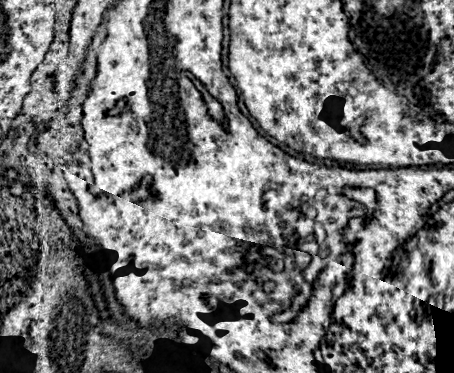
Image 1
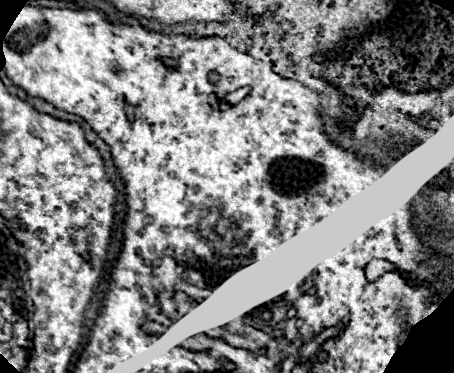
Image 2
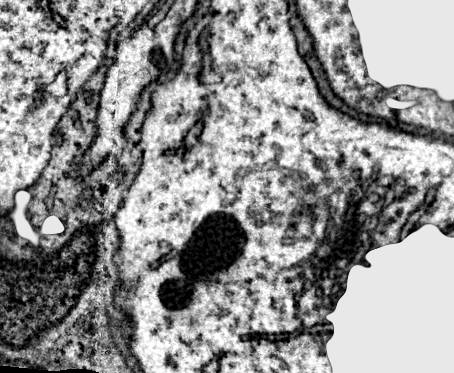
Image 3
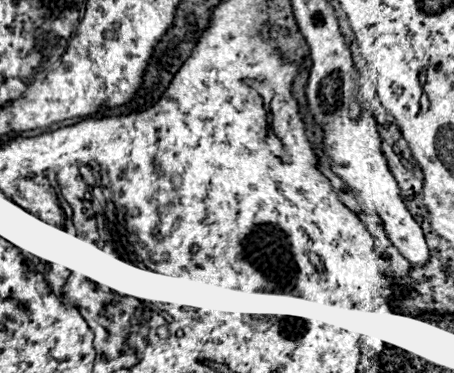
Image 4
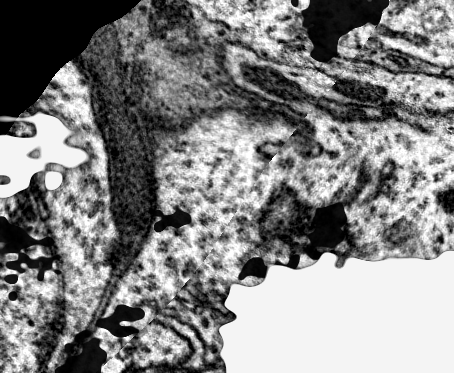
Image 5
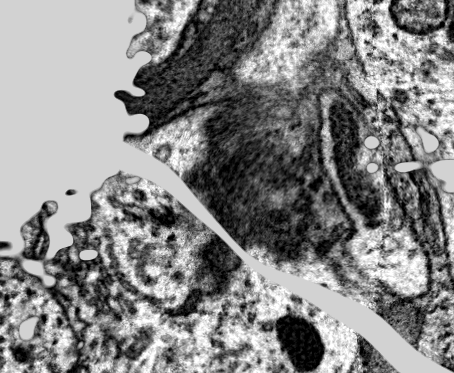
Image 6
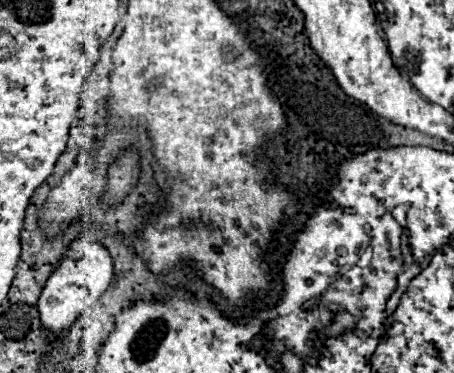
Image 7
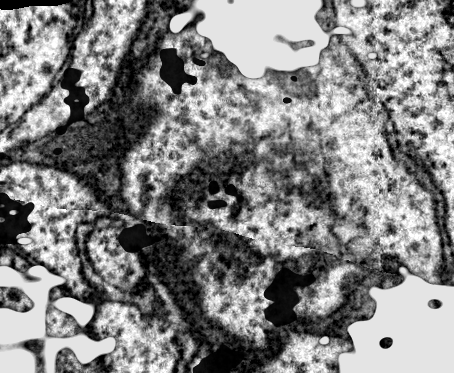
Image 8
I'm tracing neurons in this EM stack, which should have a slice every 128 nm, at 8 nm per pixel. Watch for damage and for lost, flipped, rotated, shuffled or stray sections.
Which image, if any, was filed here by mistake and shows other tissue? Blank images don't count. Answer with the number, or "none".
none

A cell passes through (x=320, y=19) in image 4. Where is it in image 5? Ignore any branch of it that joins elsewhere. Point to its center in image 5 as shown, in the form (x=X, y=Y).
(x=312, y=92)

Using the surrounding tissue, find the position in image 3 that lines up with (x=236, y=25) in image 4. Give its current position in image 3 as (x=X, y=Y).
(x=257, y=10)

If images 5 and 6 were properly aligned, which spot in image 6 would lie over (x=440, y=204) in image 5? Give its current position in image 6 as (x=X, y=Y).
(x=298, y=334)

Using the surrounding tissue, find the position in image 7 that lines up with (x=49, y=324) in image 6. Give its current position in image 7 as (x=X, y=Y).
(x=394, y=325)

